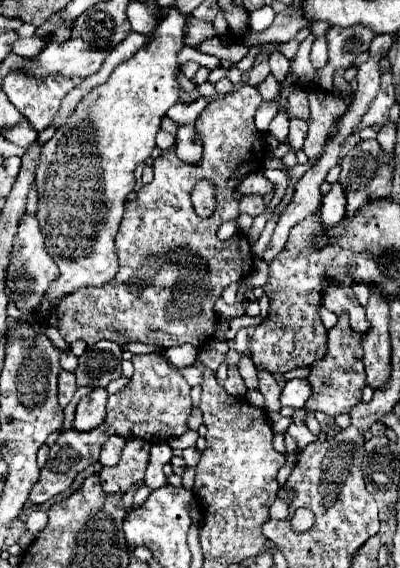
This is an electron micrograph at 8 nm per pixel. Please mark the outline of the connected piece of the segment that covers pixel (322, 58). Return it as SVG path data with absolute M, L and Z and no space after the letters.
M320 36L316 38L314 46L312 46L312 64L316 70L320 70L326 62L328 62L328 42L326 42L326 36Z

